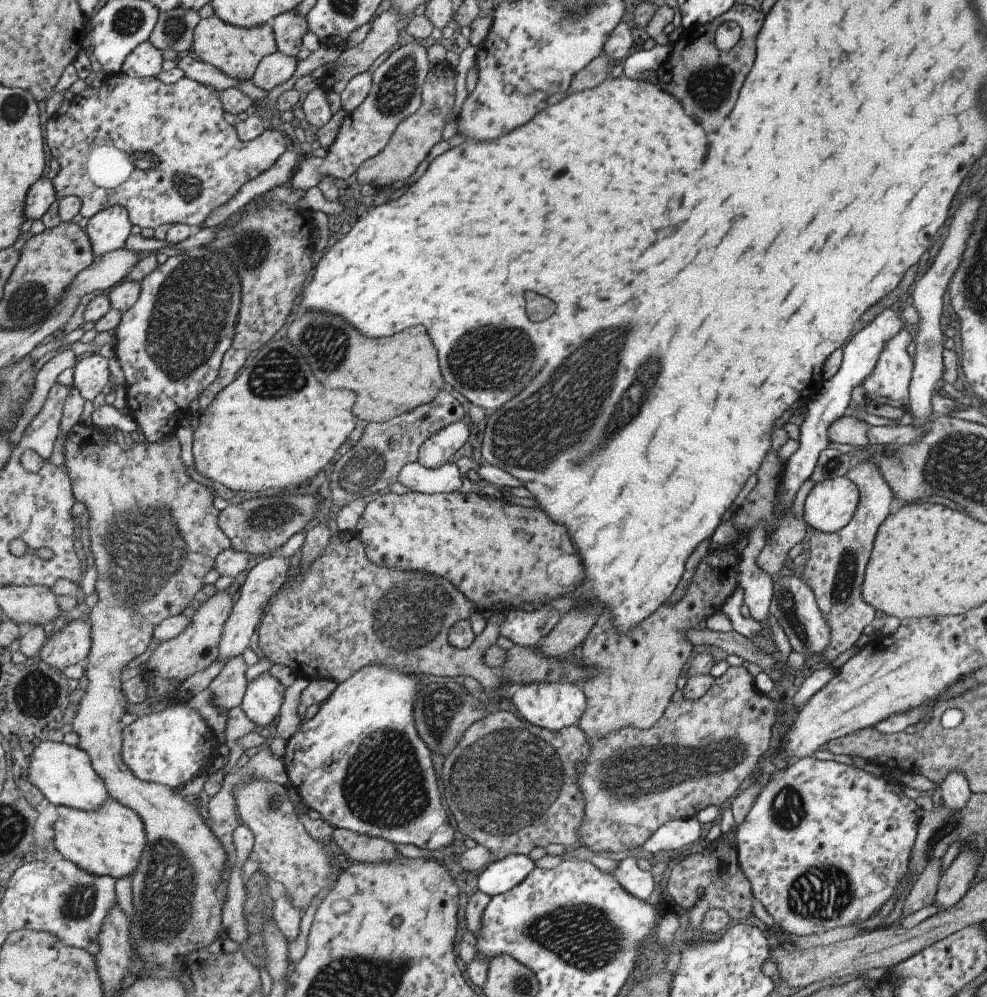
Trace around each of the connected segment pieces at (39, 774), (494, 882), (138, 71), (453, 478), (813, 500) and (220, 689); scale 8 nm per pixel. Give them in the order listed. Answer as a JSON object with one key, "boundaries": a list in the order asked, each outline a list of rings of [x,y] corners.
{"boundaries":[[[[48,740],[38,744],[30,760],[28,778],[56,808],[68,806],[92,812],[98,810],[109,797],[104,780],[96,774],[90,764],[90,756],[84,750],[69,746],[66,742]]],[[[508,854],[506,858],[495,860],[480,874],[478,889],[492,898],[512,890],[520,884],[532,870],[535,870],[535,861],[522,854]]],[[[147,41],[128,54],[121,72],[130,77],[156,77],[162,71],[163,62],[162,52]]],[[[417,461],[406,464],[400,470],[398,481],[410,492],[418,494],[456,493],[463,484],[460,468],[457,468],[456,463],[442,464],[439,468],[428,469]]],[[[847,477],[824,480],[808,494],[803,520],[818,532],[838,532],[854,517],[859,500],[858,486]]],[[[243,656],[232,658],[220,670],[220,673],[207,686],[214,695],[214,704],[226,711],[237,708],[248,689],[245,671],[249,664],[243,660]]]]}

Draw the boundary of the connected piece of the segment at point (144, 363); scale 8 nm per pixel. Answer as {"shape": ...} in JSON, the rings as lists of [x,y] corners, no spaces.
{"shape":[[[208,246],[190,249],[180,256],[172,256],[168,258],[165,264],[159,265],[156,270],[150,272],[149,276],[140,282],[141,294],[136,300],[134,306],[130,306],[122,315],[122,320],[115,332],[115,348],[116,357],[120,361],[120,368],[126,379],[126,402],[128,414],[136,421],[138,426],[144,432],[144,441],[155,443],[172,437],[176,434],[176,430],[181,426],[182,420],[186,418],[188,411],[195,406],[196,401],[200,398],[202,392],[214,383],[218,377],[224,354],[228,348],[232,346],[234,340],[234,332],[236,332],[236,320],[238,320],[238,312],[240,312],[240,304],[242,304],[242,282],[236,274],[236,265],[232,264],[224,254],[220,252],[212,252]]]}

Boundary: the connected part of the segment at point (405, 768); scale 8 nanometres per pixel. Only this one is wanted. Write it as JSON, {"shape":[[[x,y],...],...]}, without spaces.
{"shape":[[[370,664],[360,668],[354,676],[338,683],[336,690],[330,694],[330,697],[324,701],[314,716],[310,720],[300,724],[300,727],[286,743],[284,757],[281,758],[286,768],[286,774],[290,778],[292,784],[291,789],[296,789],[298,796],[308,809],[314,809],[320,813],[321,819],[329,822],[334,828],[342,828],[352,830],[356,834],[366,834],[370,838],[384,838],[384,840],[393,844],[412,844],[418,848],[429,850],[445,850],[450,854],[457,844],[455,843],[454,828],[450,824],[450,818],[446,814],[444,806],[442,806],[442,798],[438,789],[438,780],[436,779],[436,770],[433,770],[432,754],[426,747],[426,744],[416,732],[416,724],[414,724],[414,700],[418,696],[420,684],[427,680],[426,676],[418,676],[417,674],[404,674],[398,668],[390,668],[386,664]]]}

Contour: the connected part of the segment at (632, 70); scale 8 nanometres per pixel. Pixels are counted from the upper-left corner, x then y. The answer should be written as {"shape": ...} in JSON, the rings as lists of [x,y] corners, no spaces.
{"shape":[[[657,45],[650,51],[644,51],[638,47],[622,62],[623,77],[630,78],[630,80],[640,80],[640,76],[644,72],[657,71],[671,53],[671,45]]]}

